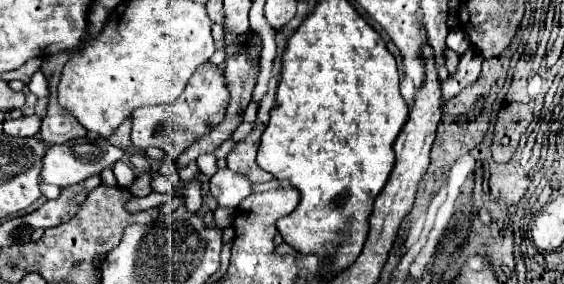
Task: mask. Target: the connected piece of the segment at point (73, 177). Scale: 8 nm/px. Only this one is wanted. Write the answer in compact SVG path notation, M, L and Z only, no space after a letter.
M72 139L68 143L62 145L52 145L48 147L46 155L44 155L44 171L42 171L42 181L44 183L52 183L58 187L70 187L76 183L86 181L92 175L102 173L106 167L112 167L120 157L124 155L124 151L120 151L118 147L110 145L106 139L96 139L96 141L80 141L80 139Z

